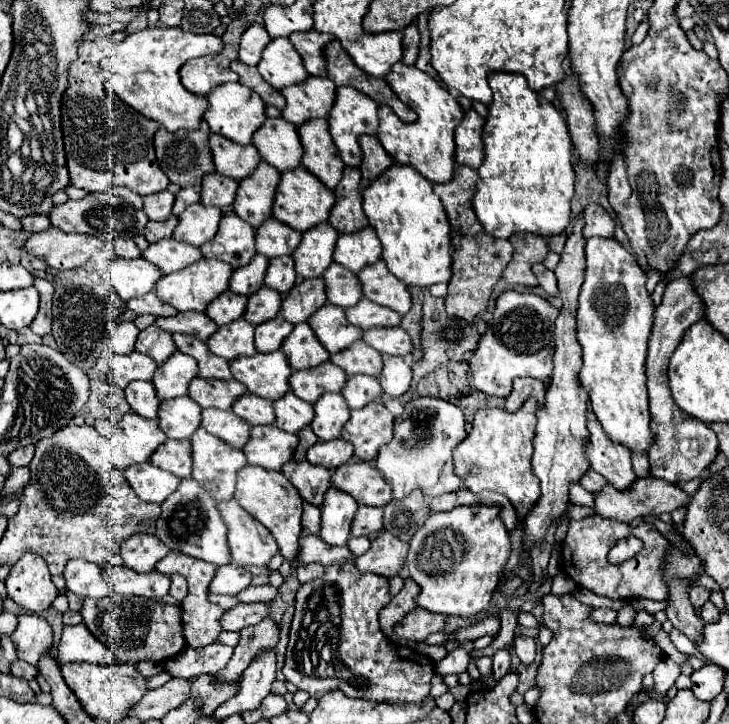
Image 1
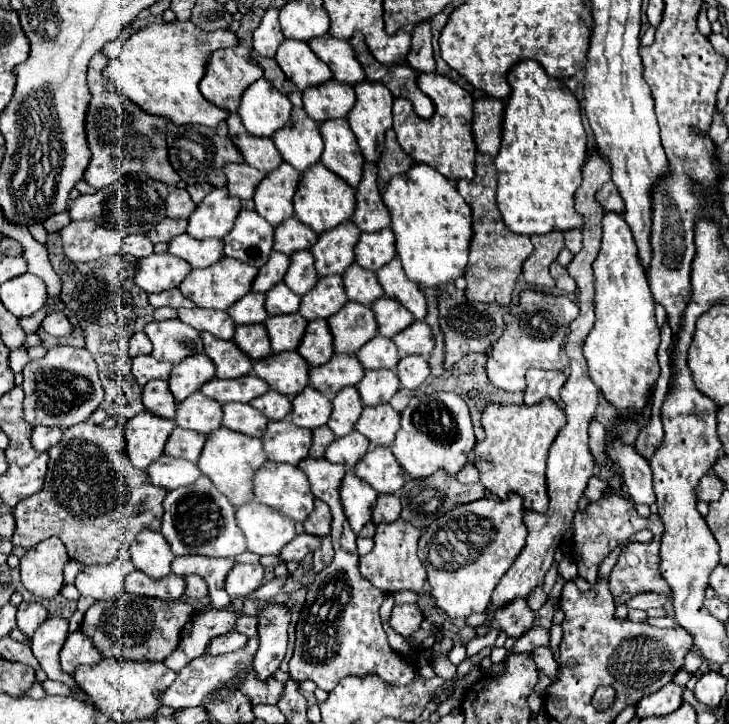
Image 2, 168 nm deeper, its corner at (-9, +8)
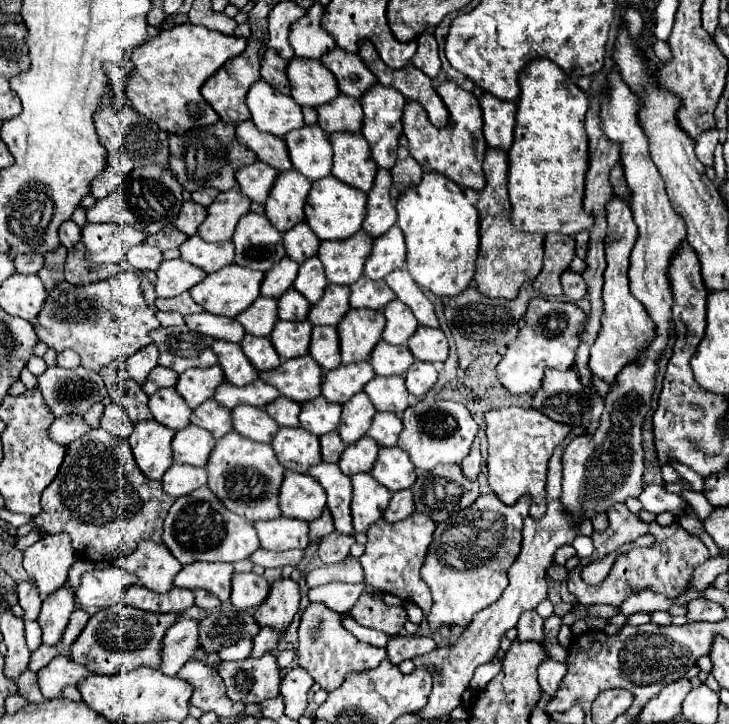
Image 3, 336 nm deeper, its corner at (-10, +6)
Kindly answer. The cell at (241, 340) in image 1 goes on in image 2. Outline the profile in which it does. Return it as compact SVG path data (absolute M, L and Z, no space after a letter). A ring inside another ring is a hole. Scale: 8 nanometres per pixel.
M243 324L243 326L237 326L233 342L253 362L265 358L271 352L269 336L267 336L267 330L265 330L263 324Z

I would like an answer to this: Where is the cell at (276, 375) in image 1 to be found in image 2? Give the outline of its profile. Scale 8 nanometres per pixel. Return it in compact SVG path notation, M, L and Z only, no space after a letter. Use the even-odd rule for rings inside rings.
M287 350L279 354L269 354L253 364L253 372L263 378L271 390L295 396L309 380L309 364L299 356L297 350Z

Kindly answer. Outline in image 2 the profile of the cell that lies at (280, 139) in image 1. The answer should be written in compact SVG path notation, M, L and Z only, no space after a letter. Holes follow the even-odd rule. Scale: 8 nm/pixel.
M293 108L289 122L279 128L271 140L275 142L283 160L299 172L305 172L311 164L319 162L323 152L319 128L303 108Z

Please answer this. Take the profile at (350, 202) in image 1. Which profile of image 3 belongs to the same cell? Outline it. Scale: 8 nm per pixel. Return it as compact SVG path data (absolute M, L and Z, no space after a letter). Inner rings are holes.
M380 168L376 174L374 188L368 192L368 214L362 224L362 228L372 236L378 238L396 222L398 214L390 200L390 188L392 188L392 176L388 170Z

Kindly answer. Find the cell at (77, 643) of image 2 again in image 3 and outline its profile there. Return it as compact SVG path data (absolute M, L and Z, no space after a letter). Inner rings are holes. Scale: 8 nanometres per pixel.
M60 654L48 666L36 672L36 684L46 700L54 700L62 696L66 686L78 686L78 682L88 676L90 674L84 670L84 666L76 666L76 662L68 662L66 654Z

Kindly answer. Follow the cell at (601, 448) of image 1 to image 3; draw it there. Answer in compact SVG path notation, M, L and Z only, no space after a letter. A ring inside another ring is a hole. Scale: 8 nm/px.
M656 484L646 486L638 500L642 502L644 510L648 510L652 514L670 512L670 514L674 514L678 518L678 516L682 516L682 514L686 514L690 510L690 506L678 494L668 494L662 486L656 486Z

